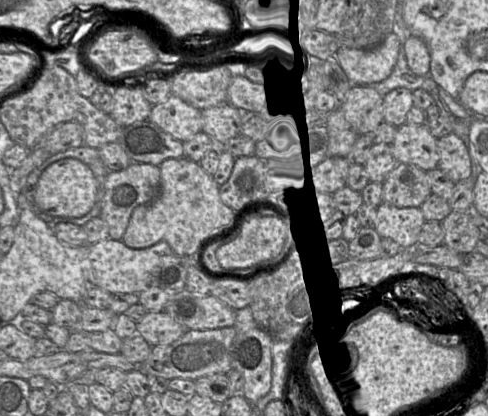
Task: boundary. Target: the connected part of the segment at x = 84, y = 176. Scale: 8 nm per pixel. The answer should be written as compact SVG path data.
M65 158L49 165L35 187L35 205L53 217L80 218L88 214L97 201L97 182L91 169L75 158Z

